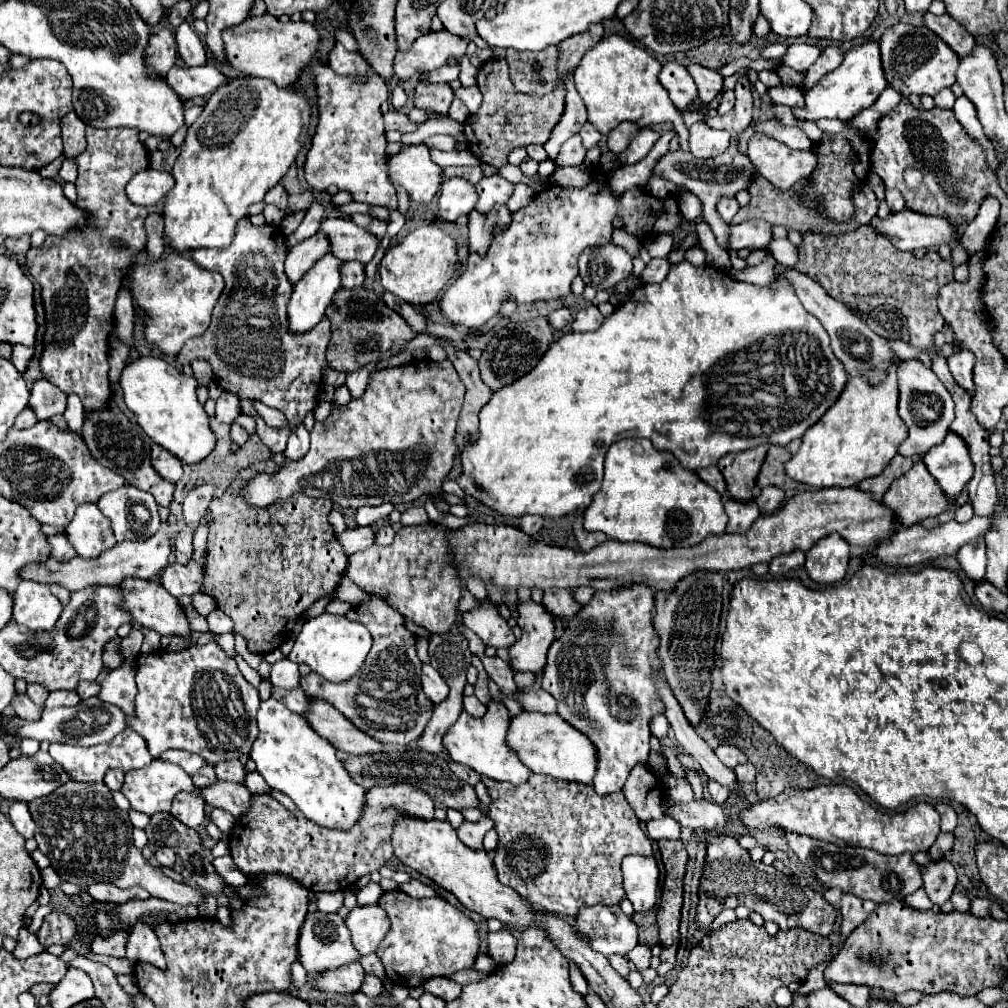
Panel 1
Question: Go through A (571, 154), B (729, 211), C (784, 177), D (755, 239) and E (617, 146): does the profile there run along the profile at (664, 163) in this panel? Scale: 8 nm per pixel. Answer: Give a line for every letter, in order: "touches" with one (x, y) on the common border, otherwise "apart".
A: apart
B: touches (717, 209)
C: touches (752, 164)
D: touches (727, 236)
E: apart

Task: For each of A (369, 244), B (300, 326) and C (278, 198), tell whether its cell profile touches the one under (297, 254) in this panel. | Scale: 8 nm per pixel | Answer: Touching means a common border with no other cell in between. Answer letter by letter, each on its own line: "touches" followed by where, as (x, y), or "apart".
A: touches (327, 238)
B: touches (310, 268)
C: apart

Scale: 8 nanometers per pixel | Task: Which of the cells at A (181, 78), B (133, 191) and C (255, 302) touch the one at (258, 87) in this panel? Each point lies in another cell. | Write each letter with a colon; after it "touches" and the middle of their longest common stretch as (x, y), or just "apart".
A: touches (214, 90)
B: touches (172, 186)
C: touches (219, 248)

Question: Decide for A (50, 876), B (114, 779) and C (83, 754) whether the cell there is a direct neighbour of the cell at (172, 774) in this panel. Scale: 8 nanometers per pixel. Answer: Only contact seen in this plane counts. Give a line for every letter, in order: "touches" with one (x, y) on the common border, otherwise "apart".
A: apart
B: touches (122, 782)
C: touches (139, 768)

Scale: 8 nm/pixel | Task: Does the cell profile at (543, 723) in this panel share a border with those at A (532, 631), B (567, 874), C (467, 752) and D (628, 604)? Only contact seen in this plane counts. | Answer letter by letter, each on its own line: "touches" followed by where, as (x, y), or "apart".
A: apart
B: touches (561, 779)
C: touches (512, 750)
D: touches (586, 737)

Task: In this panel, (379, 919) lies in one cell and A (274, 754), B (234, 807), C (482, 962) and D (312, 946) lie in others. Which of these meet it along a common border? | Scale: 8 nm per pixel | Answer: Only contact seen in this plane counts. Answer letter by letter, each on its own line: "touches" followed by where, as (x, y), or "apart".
A: apart
B: apart
C: apart
D: touches (350, 938)

